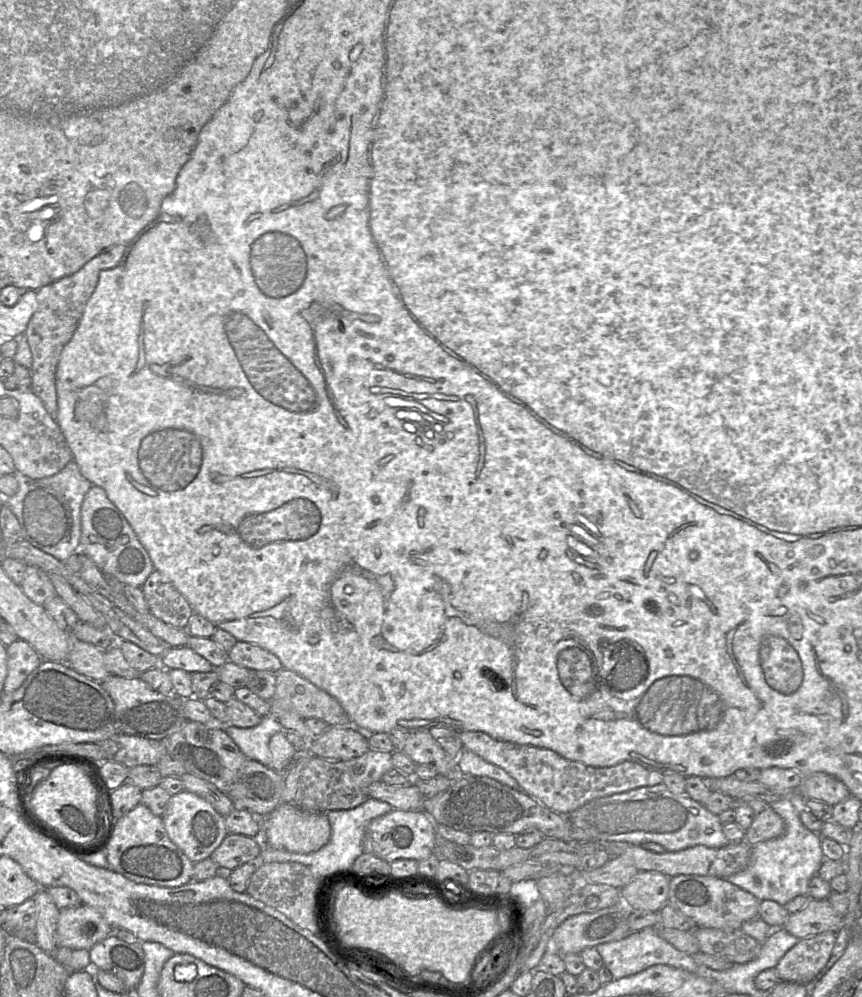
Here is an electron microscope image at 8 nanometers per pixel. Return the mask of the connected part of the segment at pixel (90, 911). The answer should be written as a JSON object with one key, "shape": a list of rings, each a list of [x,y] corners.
{"shape":[[[81,904],[59,910],[55,941],[57,947],[90,950],[114,931],[96,909]]]}

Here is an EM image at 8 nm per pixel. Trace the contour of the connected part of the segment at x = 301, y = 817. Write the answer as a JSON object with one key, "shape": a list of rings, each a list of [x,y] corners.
{"shape":[[[293,803],[280,804],[263,820],[262,843],[274,849],[308,854],[325,846],[331,837],[331,826],[324,812],[311,812]]]}

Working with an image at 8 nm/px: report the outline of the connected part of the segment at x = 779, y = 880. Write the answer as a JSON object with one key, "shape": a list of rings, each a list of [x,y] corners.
{"shape":[[[781,797],[769,805],[784,820],[785,833],[752,846],[747,867],[726,879],[759,901],[772,900],[784,906],[793,898],[808,894],[809,881],[817,874],[825,857],[821,849],[822,837],[806,828],[799,819],[801,805],[796,797]]]}

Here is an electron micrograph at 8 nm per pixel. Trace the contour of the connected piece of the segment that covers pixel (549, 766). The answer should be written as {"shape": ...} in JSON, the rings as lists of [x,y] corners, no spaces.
{"shape":[[[481,731],[458,732],[463,749],[499,766],[517,781],[523,792],[548,809],[564,816],[570,815],[595,798],[626,792],[638,787],[654,786],[663,781],[664,774],[661,772],[648,770],[631,761],[609,767],[593,767],[565,759],[547,748],[497,740]]]}

